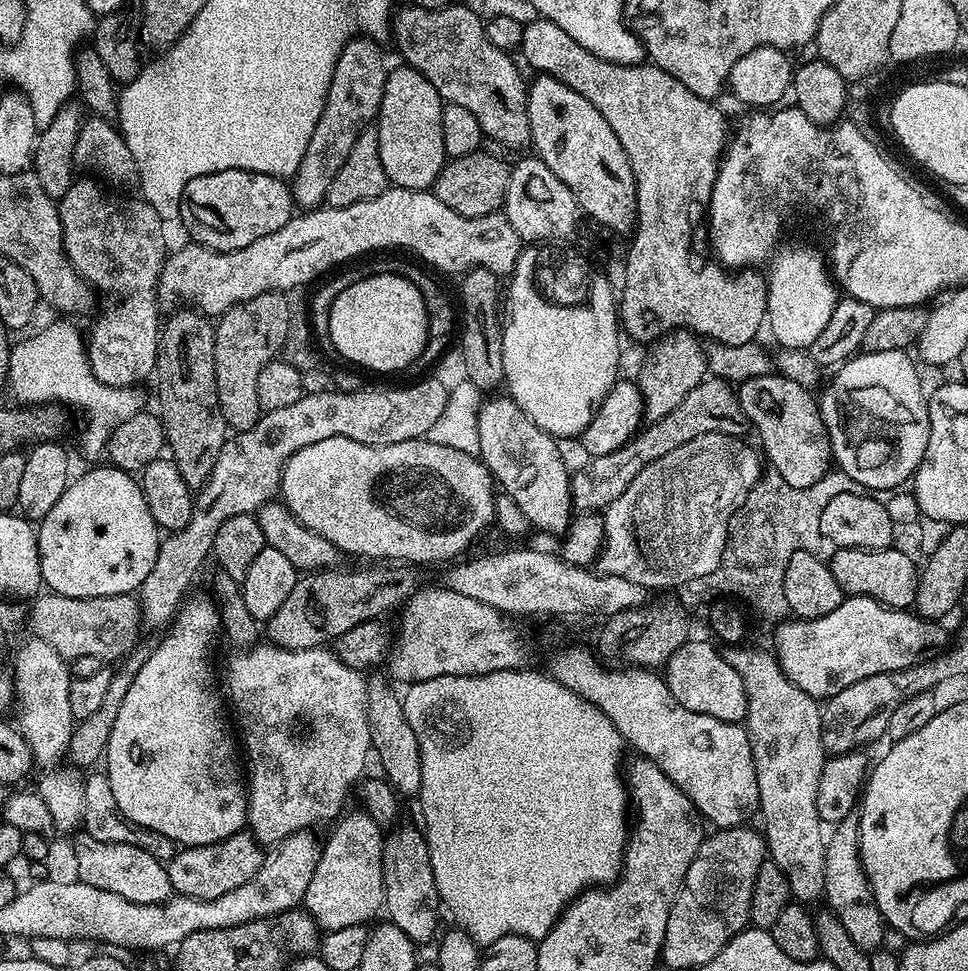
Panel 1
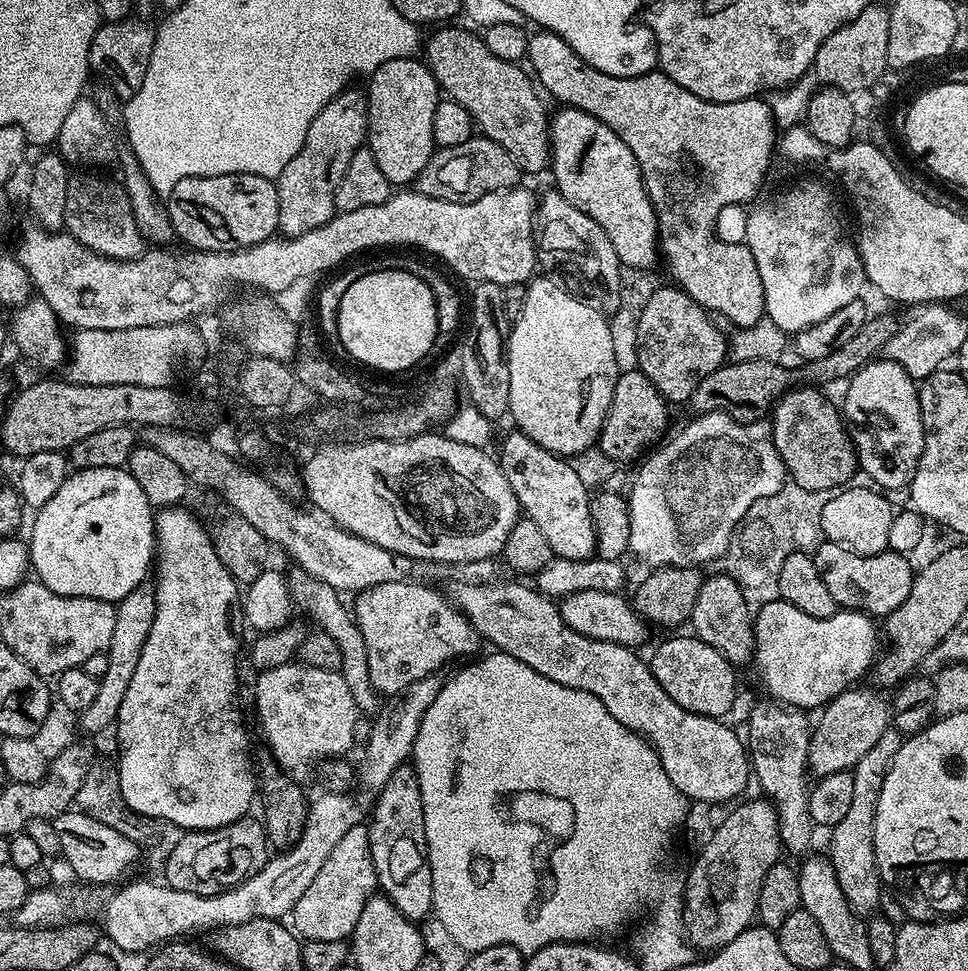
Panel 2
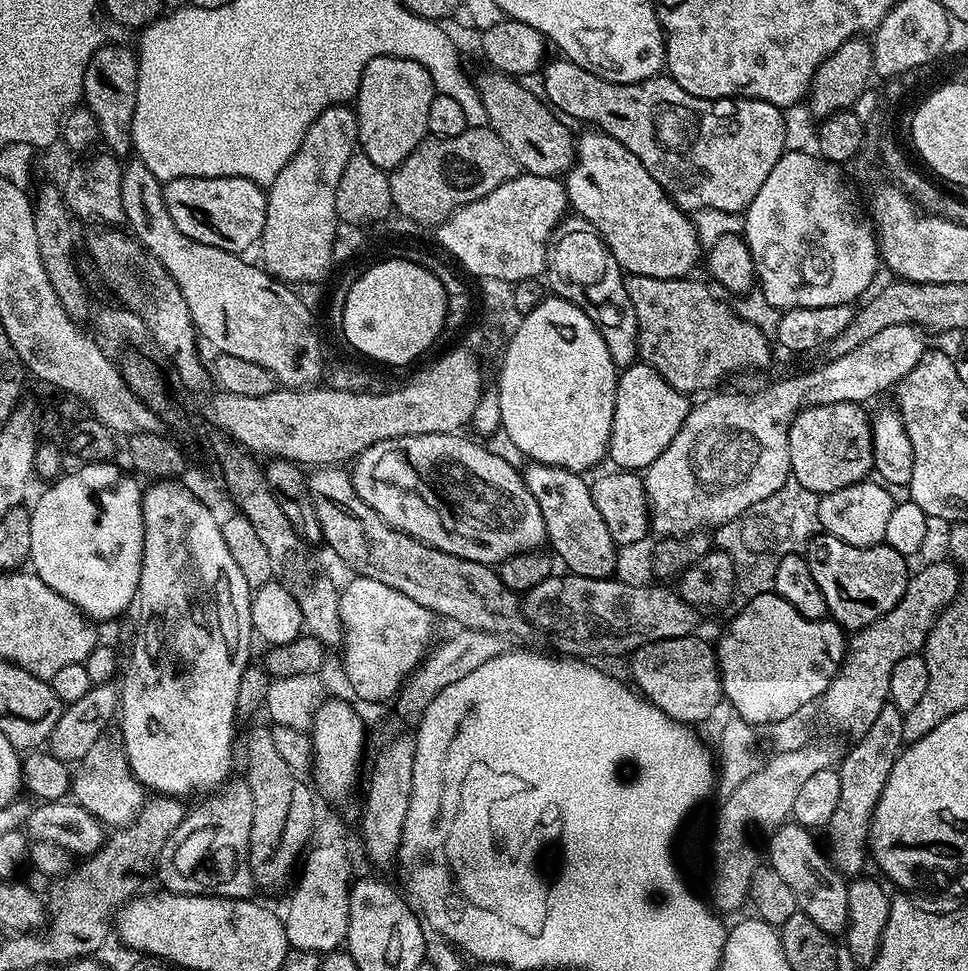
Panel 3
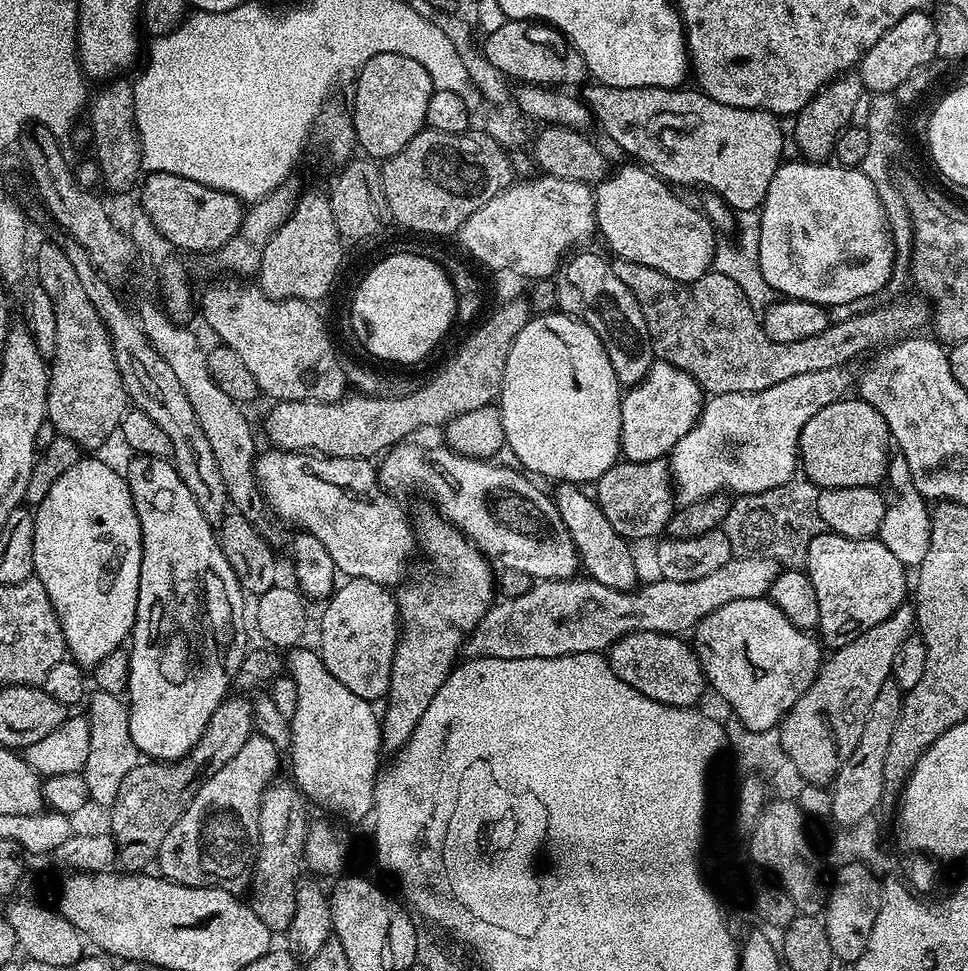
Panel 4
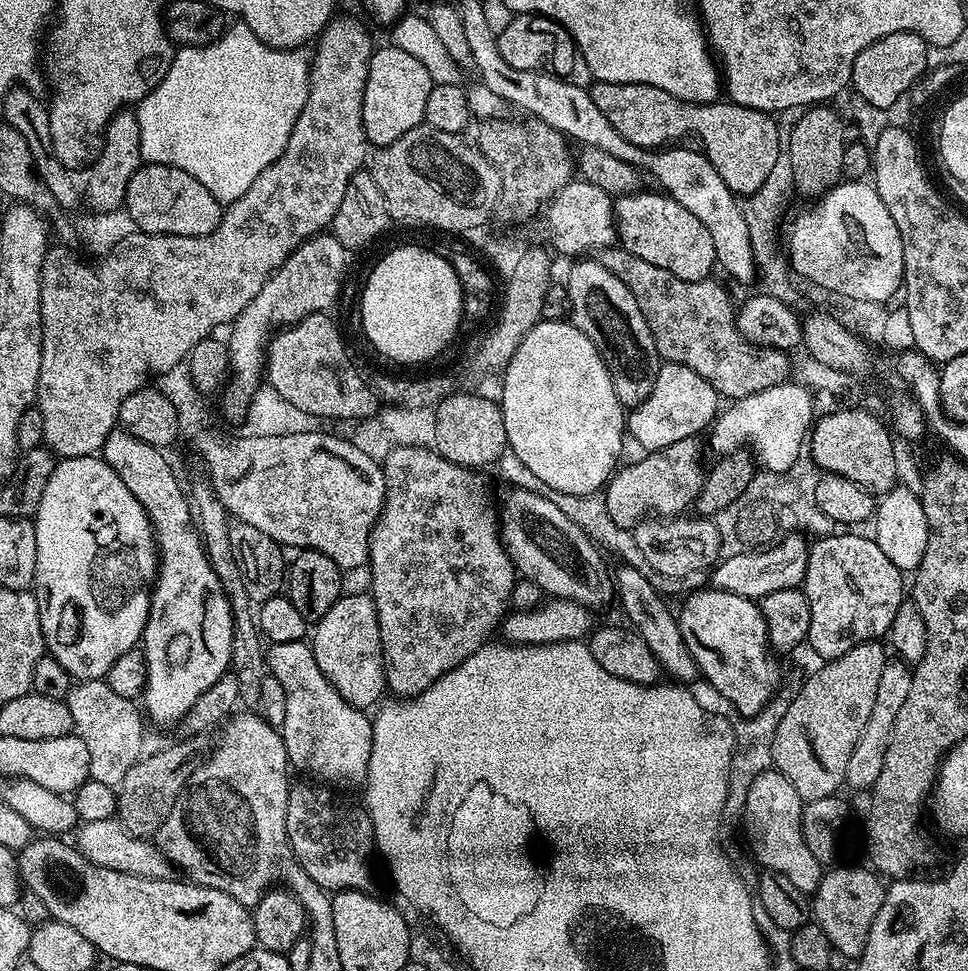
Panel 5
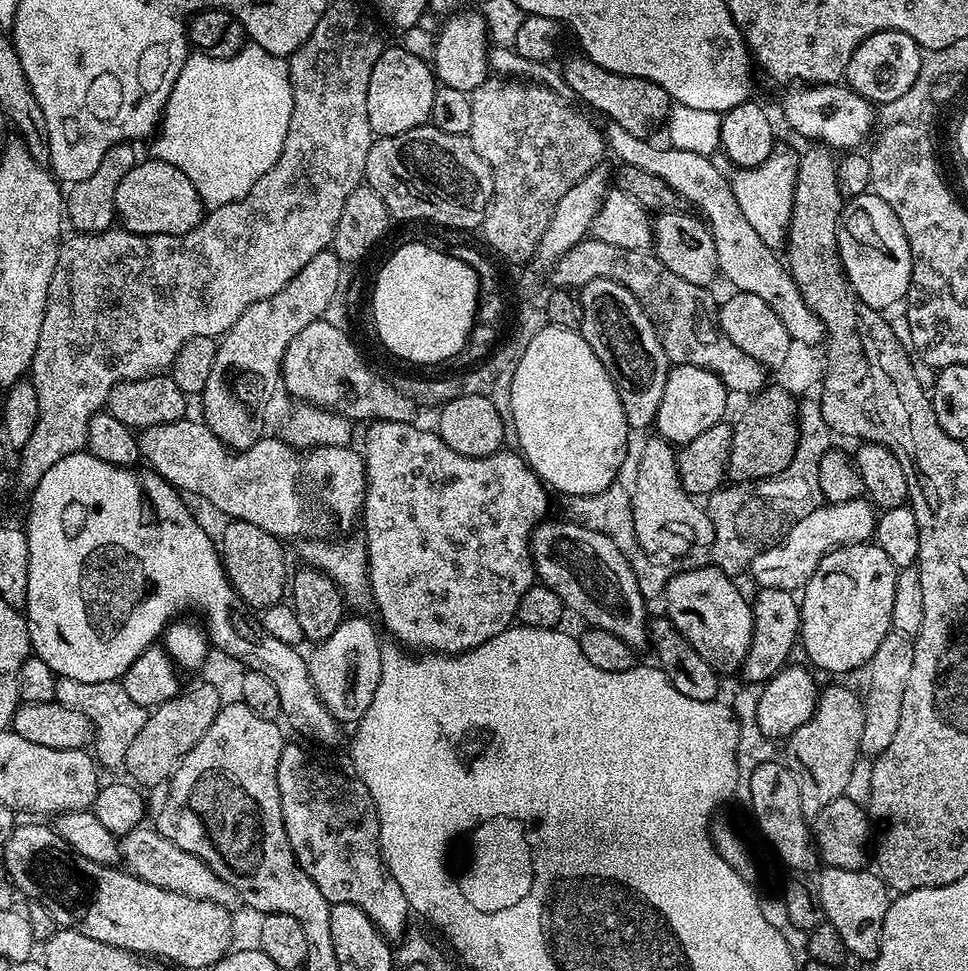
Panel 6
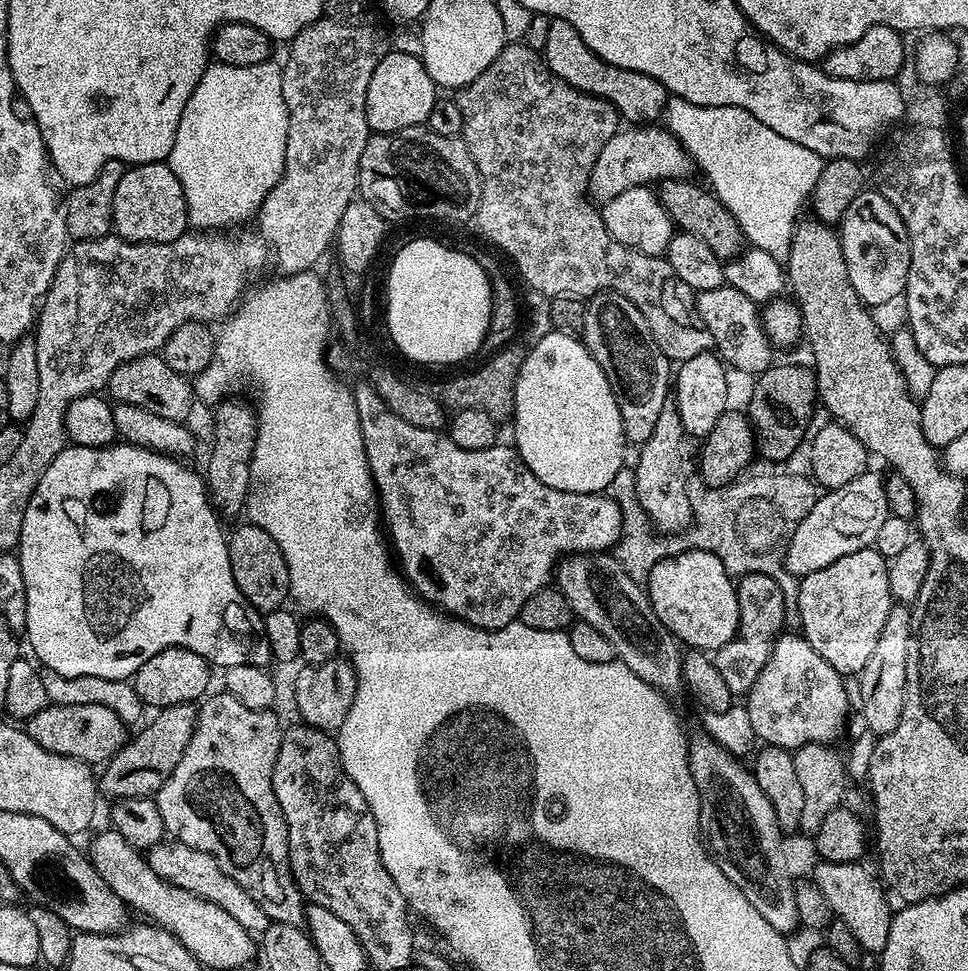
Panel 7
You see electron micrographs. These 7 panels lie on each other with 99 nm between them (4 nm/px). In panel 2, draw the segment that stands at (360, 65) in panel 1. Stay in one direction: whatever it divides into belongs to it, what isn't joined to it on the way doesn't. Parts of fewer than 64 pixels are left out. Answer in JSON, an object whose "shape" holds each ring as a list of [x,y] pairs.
{"shape":[[[353,86],[345,87],[344,91],[338,93],[322,110],[318,110],[318,118],[310,122],[310,130],[306,130],[306,142],[286,162],[286,170],[277,176],[274,183],[278,190],[278,222],[279,231],[285,237],[302,236],[312,230],[318,230],[326,222],[330,222],[332,217],[337,215],[336,191],[338,182],[342,182],[342,174],[346,174],[346,169],[350,166],[350,158],[354,158],[357,150],[365,147],[368,134],[368,98],[363,91],[360,92]]]}

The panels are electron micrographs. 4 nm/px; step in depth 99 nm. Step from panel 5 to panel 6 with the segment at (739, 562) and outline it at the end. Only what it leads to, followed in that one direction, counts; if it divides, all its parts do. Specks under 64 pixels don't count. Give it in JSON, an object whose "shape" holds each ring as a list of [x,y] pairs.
{"shape":[[[861,498],[837,504],[825,503],[810,510],[806,518],[794,522],[792,529],[774,546],[767,548],[750,565],[750,573],[760,588],[777,588],[795,593],[803,589],[804,583],[818,570],[818,562],[827,552],[842,544],[863,544],[873,539],[876,531],[874,508],[867,499]]]}

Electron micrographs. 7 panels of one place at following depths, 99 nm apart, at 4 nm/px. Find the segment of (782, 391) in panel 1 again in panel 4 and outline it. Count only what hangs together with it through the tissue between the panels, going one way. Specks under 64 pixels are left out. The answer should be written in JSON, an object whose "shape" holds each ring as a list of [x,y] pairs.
{"shape":[[[841,398],[818,410],[806,426],[802,426],[798,464],[803,475],[817,488],[862,486],[876,488],[888,475],[890,437],[886,418],[865,400]]]}

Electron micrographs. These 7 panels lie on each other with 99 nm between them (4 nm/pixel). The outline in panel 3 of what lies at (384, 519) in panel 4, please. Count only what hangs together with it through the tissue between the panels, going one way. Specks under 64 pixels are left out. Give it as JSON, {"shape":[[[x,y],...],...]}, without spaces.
{"shape":[[[340,466],[317,467],[314,474],[308,476],[308,491],[311,492],[316,507],[323,543],[328,543],[336,551],[337,558],[345,560],[353,568],[353,573],[386,582],[386,586],[394,586],[394,590],[406,594],[408,598],[414,598],[414,602],[426,606],[437,617],[457,620],[460,628],[486,630],[505,638],[527,634],[530,620],[522,607],[521,597],[505,586],[495,567],[446,554],[407,536],[405,532],[391,528],[374,509],[362,502],[362,498],[356,493],[356,487],[352,485],[351,475],[342,469],[344,468]]]}

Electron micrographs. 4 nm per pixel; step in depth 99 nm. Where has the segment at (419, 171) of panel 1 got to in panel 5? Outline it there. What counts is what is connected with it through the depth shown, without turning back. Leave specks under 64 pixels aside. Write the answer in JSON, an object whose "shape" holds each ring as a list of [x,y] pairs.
{"shape":[[[395,46],[377,47],[370,58],[370,70],[366,74],[366,94],[362,98],[362,126],[366,130],[369,145],[383,146],[402,138],[406,130],[414,130],[424,123],[426,98],[433,82],[426,66]]]}

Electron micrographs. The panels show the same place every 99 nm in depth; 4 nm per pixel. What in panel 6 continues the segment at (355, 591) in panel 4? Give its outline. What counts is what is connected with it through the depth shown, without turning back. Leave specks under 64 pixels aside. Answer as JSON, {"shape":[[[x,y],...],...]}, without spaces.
{"shape":[[[351,616],[341,620],[338,630],[334,630],[330,638],[319,641],[313,647],[316,649],[310,654],[307,653],[306,656],[310,682],[318,698],[324,703],[326,710],[330,710],[332,717],[341,722],[347,722],[347,720],[358,722],[364,717],[366,710],[370,710],[370,702],[374,702],[374,690],[378,690],[378,678],[382,674],[382,658],[380,657],[382,640],[376,637],[377,625],[375,623],[372,625],[364,616]]]}

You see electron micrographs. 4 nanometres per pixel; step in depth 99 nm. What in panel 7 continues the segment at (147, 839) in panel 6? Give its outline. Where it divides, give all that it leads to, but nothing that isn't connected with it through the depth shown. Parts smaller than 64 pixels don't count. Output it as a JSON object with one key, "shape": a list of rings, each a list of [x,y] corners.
{"shape":[[[161,842],[147,849],[146,859],[150,870],[154,870],[154,874],[158,874],[158,878],[162,878],[206,902],[214,902],[214,906],[222,906],[222,910],[226,910],[226,914],[230,914],[230,918],[234,918],[234,922],[238,922],[238,926],[242,926],[246,931],[263,934],[268,929],[270,921],[266,910],[262,910],[262,906],[258,906],[258,902],[254,902],[251,894],[242,890],[242,886],[238,886],[238,882],[234,882],[234,878],[230,878],[230,874],[226,874],[226,870],[222,870],[222,866],[218,866],[218,862],[214,862],[214,858],[210,858],[210,854],[206,854],[202,850],[194,850],[185,844]]]}

